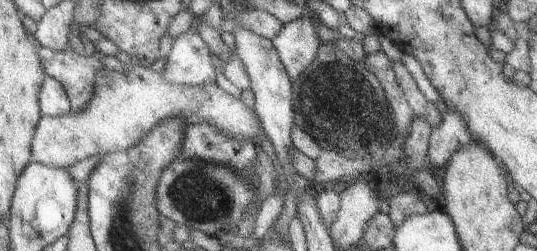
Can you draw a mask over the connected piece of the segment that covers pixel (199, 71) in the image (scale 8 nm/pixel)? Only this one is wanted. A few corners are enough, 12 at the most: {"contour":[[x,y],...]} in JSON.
{"contour":[[201,32],[172,45],[161,76],[187,86],[215,82],[213,53]]}

